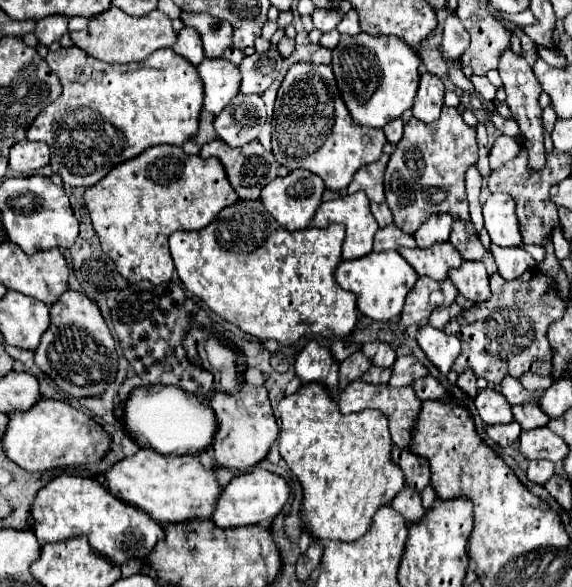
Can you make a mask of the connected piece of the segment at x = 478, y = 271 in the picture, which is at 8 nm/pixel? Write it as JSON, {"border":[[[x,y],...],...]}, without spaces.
{"border":[[[464,261],[458,269],[448,271],[448,279],[454,283],[458,293],[472,303],[490,299],[488,273],[480,261]]]}

